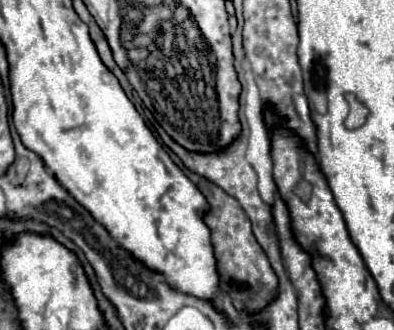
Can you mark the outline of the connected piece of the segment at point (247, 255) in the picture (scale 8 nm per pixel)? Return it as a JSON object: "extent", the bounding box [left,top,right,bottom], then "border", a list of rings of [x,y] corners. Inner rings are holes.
{"extent":[187,173,277,313],"border":[[[187,173],[187,177],[199,187],[199,191],[207,199],[207,213],[203,215],[205,225],[211,229],[211,243],[213,243],[213,253],[217,261],[217,273],[219,273],[219,289],[223,295],[227,295],[235,305],[247,307],[249,313],[257,313],[261,307],[265,307],[271,297],[277,291],[277,277],[259,247],[259,243],[253,237],[249,217],[241,209],[241,205],[227,195],[221,187],[211,183],[209,179],[197,175],[197,173]]]}

